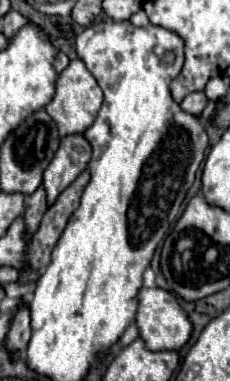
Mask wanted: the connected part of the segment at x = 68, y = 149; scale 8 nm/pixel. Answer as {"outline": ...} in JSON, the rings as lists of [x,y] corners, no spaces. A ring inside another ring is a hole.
{"outline":[[[72,134],[62,138],[54,160],[44,172],[42,186],[46,190],[48,206],[52,206],[58,200],[60,192],[64,192],[64,188],[68,188],[80,176],[80,172],[86,170],[90,162],[90,154],[92,148],[82,134]]]}

